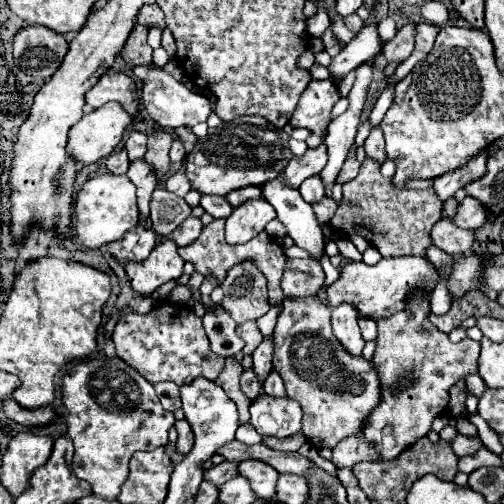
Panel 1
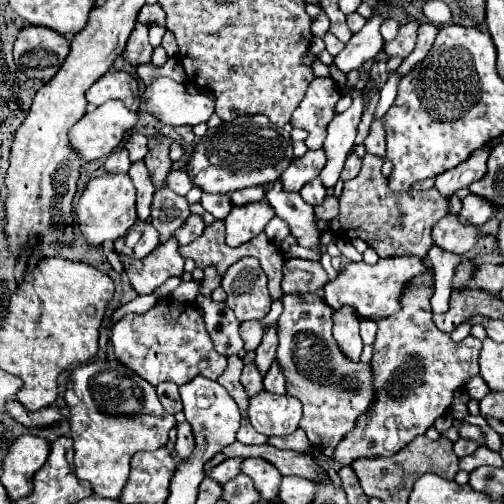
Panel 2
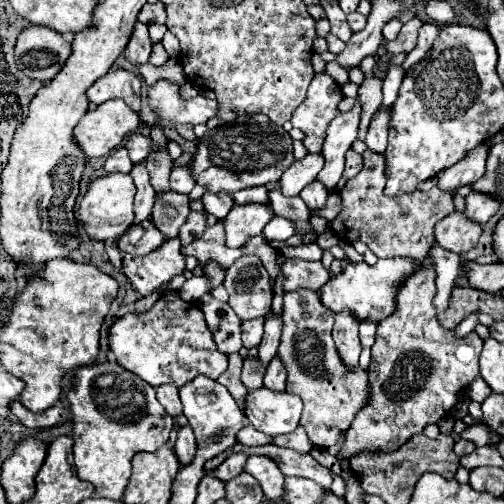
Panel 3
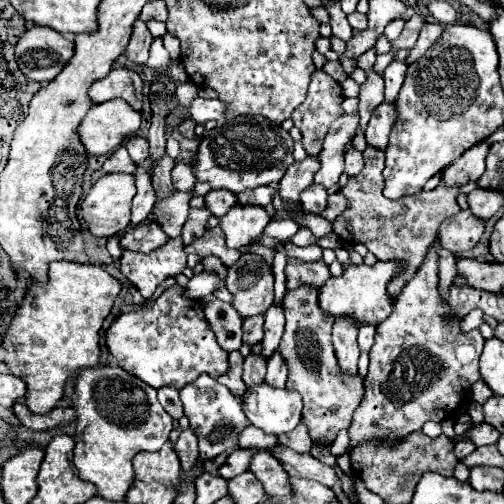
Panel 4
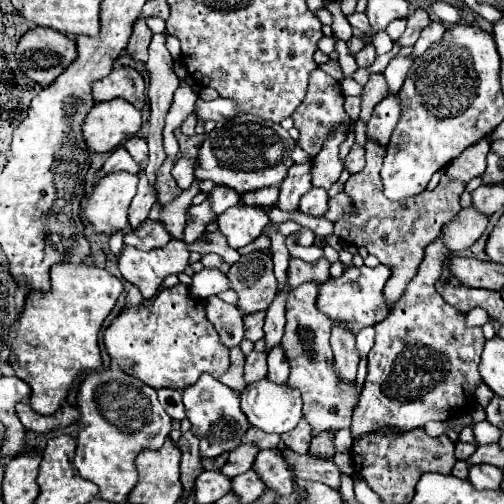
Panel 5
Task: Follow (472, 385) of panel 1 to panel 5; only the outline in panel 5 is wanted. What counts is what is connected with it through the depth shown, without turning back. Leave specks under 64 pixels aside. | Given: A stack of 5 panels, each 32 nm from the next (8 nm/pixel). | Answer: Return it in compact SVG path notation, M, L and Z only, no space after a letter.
M481 382L475 391L474 398L478 404L485 408L494 395L494 392L484 382Z

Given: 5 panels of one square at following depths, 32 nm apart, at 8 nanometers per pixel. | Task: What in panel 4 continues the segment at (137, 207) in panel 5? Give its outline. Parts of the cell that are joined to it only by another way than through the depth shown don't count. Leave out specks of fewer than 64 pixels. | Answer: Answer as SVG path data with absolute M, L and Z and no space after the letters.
M138 166L136 174L132 174L132 176L136 178L136 188L138 188L134 202L132 202L132 226L138 226L152 212L152 206L156 202L156 192L150 184L150 178L148 178L148 172L144 166Z

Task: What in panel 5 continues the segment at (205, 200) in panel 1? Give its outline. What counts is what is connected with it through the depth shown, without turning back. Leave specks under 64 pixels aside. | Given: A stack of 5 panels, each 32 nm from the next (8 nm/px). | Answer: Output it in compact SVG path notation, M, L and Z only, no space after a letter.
M224 186L214 188L214 190L208 194L208 200L210 200L212 212L214 212L216 216L220 216L222 212L226 212L226 210L228 210L228 208L232 208L232 206L242 204L240 194L238 194L238 192L234 192L234 190L230 190L230 188L224 188Z

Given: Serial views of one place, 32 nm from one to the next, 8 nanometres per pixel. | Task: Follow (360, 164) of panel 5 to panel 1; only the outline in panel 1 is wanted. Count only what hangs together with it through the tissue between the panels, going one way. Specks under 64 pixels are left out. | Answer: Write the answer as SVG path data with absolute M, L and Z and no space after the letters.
M350 156L350 158L344 162L344 166L342 166L342 170L340 170L340 176L336 178L336 184L346 184L346 182L354 180L356 174L358 174L358 170L360 170L360 162L358 162L354 156Z

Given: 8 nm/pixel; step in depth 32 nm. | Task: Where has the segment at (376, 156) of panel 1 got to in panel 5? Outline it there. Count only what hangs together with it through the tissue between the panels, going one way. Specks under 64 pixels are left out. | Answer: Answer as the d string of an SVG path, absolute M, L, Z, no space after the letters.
M386 96L374 108L374 114L366 126L368 140L374 140L376 144L386 146L398 120L400 120L400 100L398 100L398 96Z

